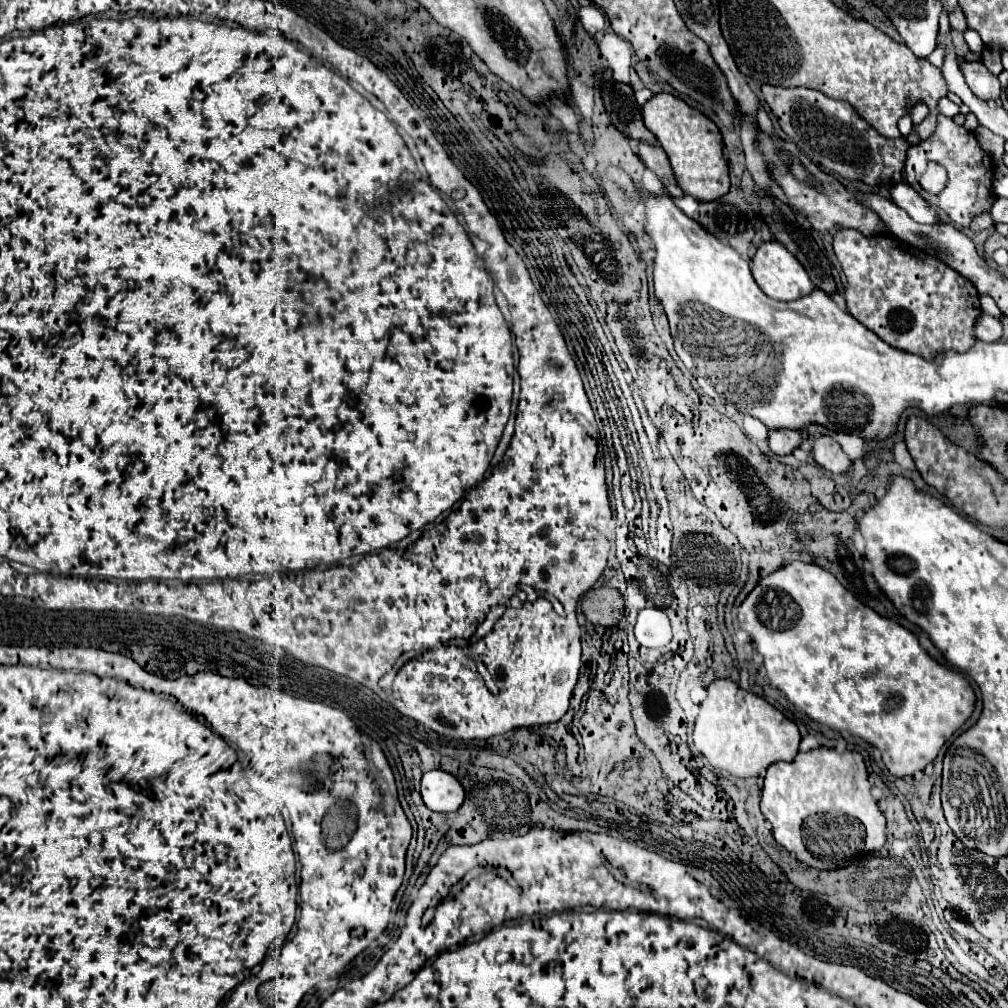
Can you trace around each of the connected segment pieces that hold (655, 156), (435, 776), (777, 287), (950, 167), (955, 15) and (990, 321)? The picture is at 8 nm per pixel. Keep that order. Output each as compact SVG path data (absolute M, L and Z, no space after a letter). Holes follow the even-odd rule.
M638 141L638 157L640 161L656 173L656 177L662 181L664 189L674 197L682 197L682 189L676 185L676 179L674 179L674 173L672 173L672 167L668 163L668 157L664 153L664 149L660 145L650 145L650 143L642 143Z
M428 771L422 777L422 799L432 811L456 811L464 801L464 787L446 771Z
M776 239L758 247L752 259L752 275L758 287L778 301L796 301L814 291L802 263Z
M938 113L938 125L936 125L936 133L930 135L926 141L920 141L920 145L910 149L910 155L906 157L906 169L904 169L906 181L930 203L940 207L942 211L946 211L946 215L958 223L960 227L968 227L970 221L982 213L988 211L990 205L994 203L996 195L992 193L992 161L990 155L986 155L982 151L982 147L976 141L974 133L968 133L962 125L956 125L950 117ZM928 161L936 161L938 165L942 165L948 171L948 183L946 187L934 195L928 193L926 189L922 189L922 185L918 183L918 173L920 169L926 169Z
M956 7L952 13L948 15L950 26L952 29L956 29L958 31L964 32L967 29L966 19L964 19L964 15L962 15L962 11L960 11L960 7Z
M982 313L978 317L978 323L974 325L974 333L976 333L976 339L978 341L986 341L986 343L994 343L1002 337L1002 323L1000 319L988 315L988 313Z

